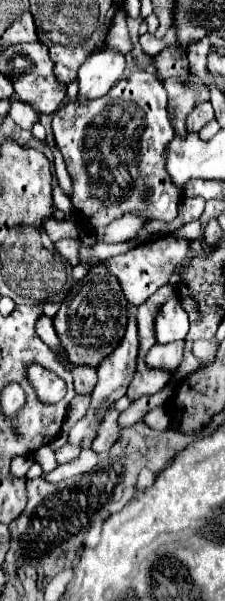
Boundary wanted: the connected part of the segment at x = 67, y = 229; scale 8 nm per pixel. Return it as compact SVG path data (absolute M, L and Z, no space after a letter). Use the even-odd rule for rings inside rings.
M48 217L42 221L42 229L56 243L60 239L78 239L80 227L74 221L58 221L56 217Z

